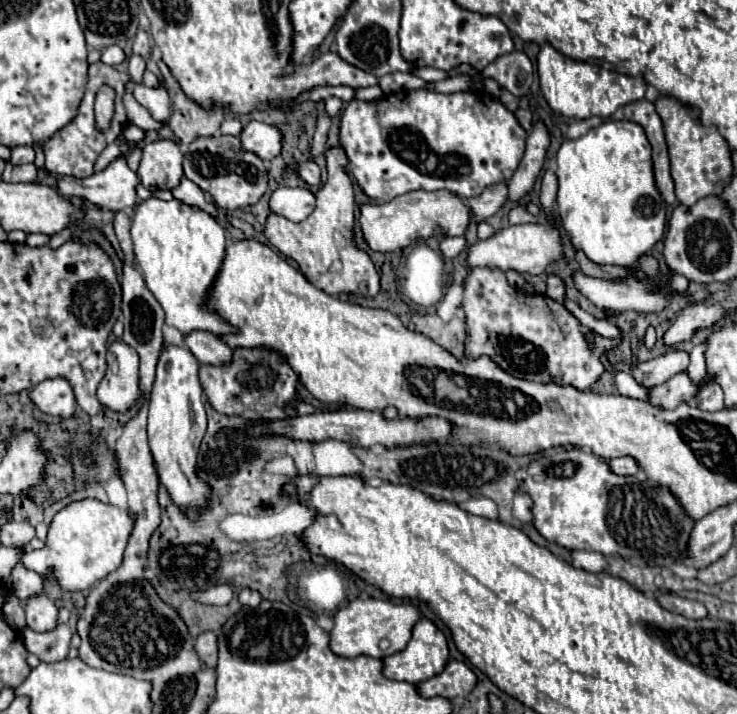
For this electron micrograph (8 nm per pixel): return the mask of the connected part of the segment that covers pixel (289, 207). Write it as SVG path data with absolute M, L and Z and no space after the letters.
M277 187L269 199L269 209L289 221L303 221L315 209L315 195L301 187Z

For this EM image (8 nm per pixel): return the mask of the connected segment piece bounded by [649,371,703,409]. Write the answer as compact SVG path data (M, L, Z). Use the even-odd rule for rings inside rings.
M681 371L677 375L673 375L669 381L657 385L651 389L651 403L661 405L665 409L675 409L679 403L687 403L691 397L697 395L697 391L703 385L695 385L687 371Z

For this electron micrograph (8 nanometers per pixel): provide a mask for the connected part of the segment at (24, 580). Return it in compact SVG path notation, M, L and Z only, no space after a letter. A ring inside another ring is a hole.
M15 565L13 571L11 571L11 575L9 575L7 585L9 585L9 589L11 589L21 601L25 601L25 599L31 597L33 593L41 593L41 589L43 589L43 579L41 579L37 573L29 571L25 565Z

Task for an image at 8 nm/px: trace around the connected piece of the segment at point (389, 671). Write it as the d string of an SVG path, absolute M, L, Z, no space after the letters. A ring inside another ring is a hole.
M419 619L417 625L413 627L413 635L407 647L399 653L383 657L381 661L383 661L383 675L387 679L417 683L417 681L425 681L425 677L433 677L433 673L441 673L441 669L445 669L447 665L447 659L449 659L449 649L445 635L439 629L435 629L435 625L429 619Z

